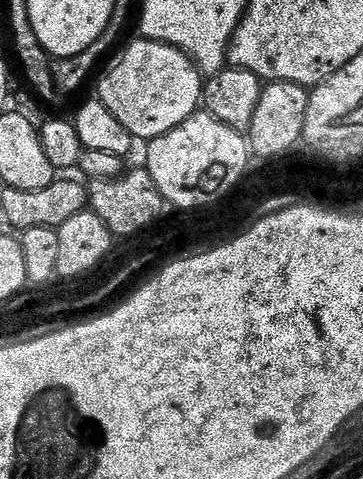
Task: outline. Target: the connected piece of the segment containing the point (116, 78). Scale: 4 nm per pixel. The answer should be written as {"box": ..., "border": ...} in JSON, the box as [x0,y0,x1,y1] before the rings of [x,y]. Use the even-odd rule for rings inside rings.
{"box":[98,40,205,143],"border":[[[135,40],[121,53],[113,52],[107,58],[108,66],[100,77],[98,96],[106,107],[110,107],[114,119],[130,131],[132,138],[140,140],[141,137],[141,142],[147,143],[174,131],[174,127],[190,119],[201,108],[205,78],[196,64],[173,45]]]}

